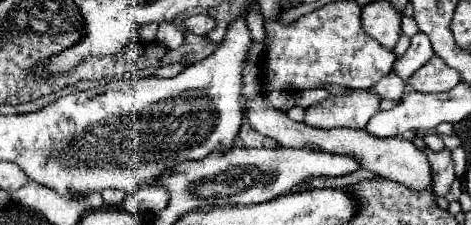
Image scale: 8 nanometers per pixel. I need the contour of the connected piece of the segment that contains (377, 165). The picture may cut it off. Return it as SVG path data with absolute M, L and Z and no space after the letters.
M262 98L244 102L244 110L248 112L248 122L254 130L258 130L264 136L272 136L280 146L284 148L308 148L308 150L330 150L332 154L352 154L350 158L358 158L360 168L370 170L382 178L402 182L410 188L424 190L432 186L430 176L430 164L422 150L414 146L414 142L404 138L376 138L370 136L366 130L354 130L354 128L338 128L338 130L316 130L304 122L294 122L290 118L276 118L282 114L276 108L268 108L268 102Z

